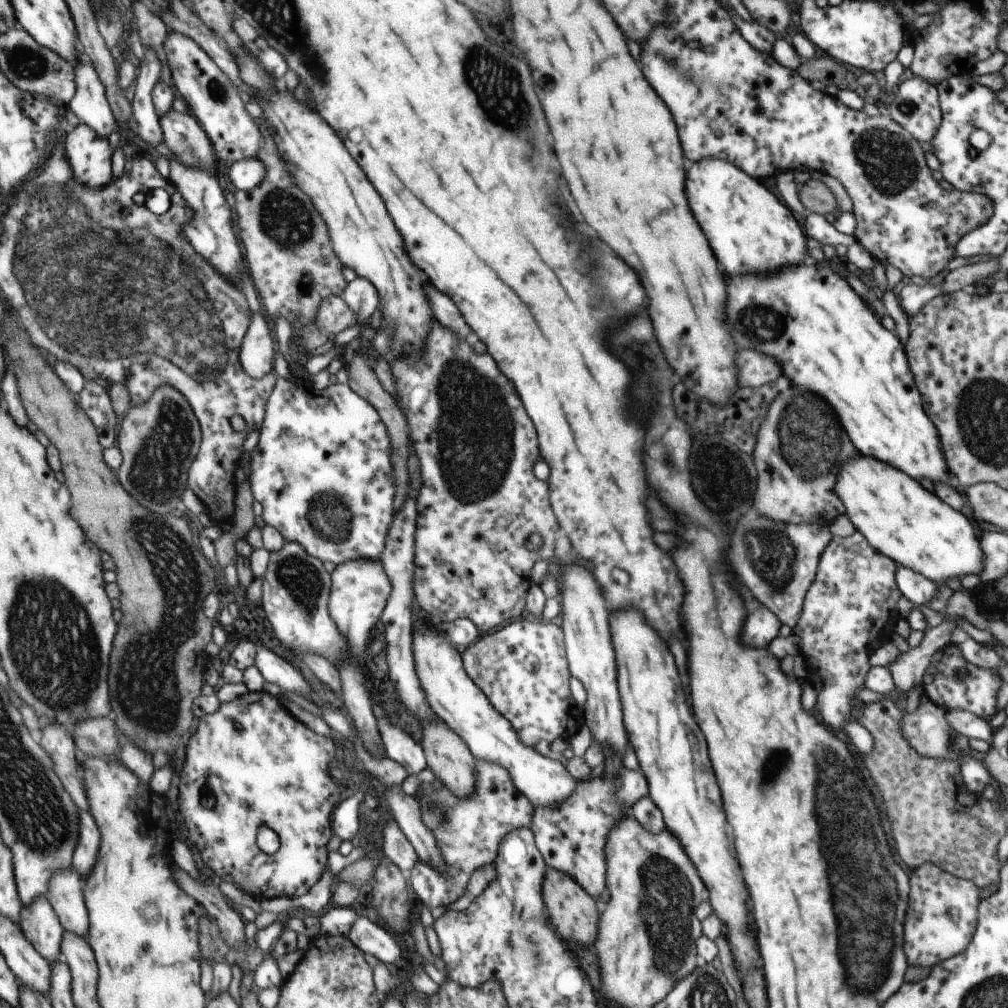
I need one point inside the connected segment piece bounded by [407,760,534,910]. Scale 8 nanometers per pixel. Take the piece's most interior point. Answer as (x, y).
(468, 831)

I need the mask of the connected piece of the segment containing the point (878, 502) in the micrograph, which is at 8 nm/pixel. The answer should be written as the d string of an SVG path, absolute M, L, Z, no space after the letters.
M855 458L847 464L843 464L843 474L837 470L835 493L844 505L845 516L867 539L869 546L891 559L897 568L911 568L913 572L921 574L923 578L929 578L931 582L943 585L947 580L961 580L967 574L978 576L984 568L984 551L980 546L980 536L975 536L975 530L969 521L959 511L942 499L937 498L932 492L927 492L919 482L897 468L891 468L885 462L877 462L873 458Z

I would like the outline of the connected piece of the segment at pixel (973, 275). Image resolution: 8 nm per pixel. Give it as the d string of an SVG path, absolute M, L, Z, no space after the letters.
M997 257L990 260L981 260L975 264L964 264L956 270L949 271L943 282L939 285L942 293L953 293L969 289L973 284L979 283L985 276L993 275L1000 269Z

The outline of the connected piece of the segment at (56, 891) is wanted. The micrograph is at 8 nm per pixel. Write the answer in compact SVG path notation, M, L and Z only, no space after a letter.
M72 866L59 870L52 877L47 898L66 932L88 937L91 923L83 877Z

